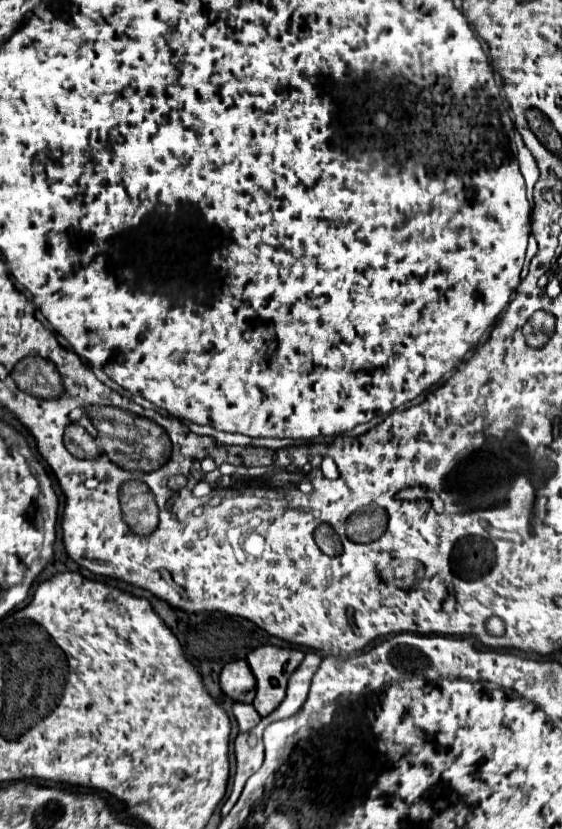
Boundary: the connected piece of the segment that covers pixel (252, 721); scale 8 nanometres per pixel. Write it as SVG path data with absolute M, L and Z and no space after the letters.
M235 703L233 705L233 713L235 713L235 719L239 723L239 731L241 733L253 729L261 721L261 717L257 715L257 711L253 709L251 703Z

